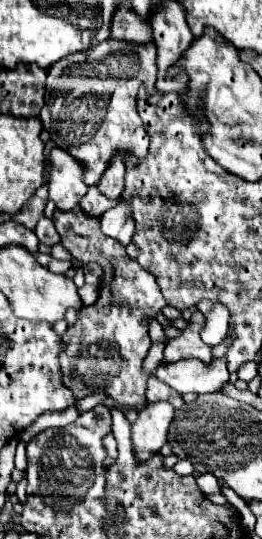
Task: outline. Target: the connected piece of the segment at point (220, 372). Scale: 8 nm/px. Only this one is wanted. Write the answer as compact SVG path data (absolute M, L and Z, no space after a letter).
M184 359L180 363L160 363L156 377L182 393L218 393L228 381L228 369L224 359L214 363L200 363L196 359Z

